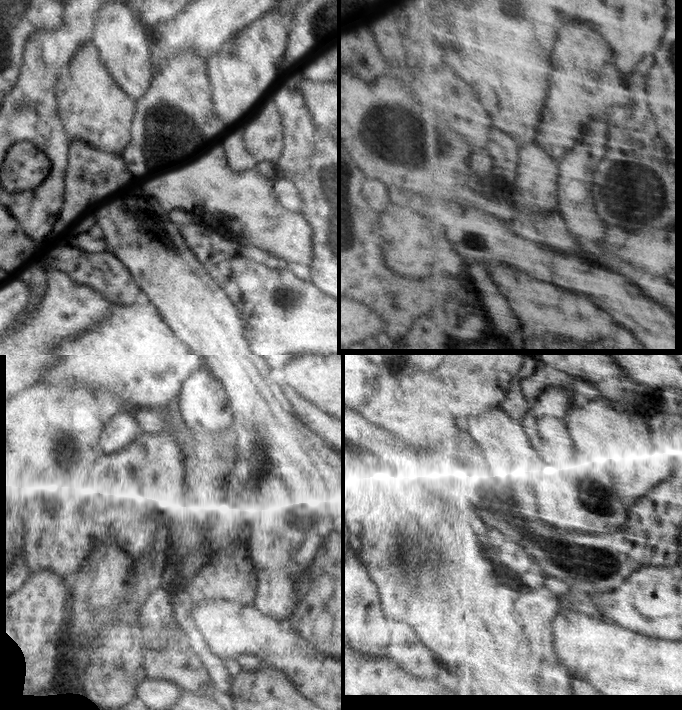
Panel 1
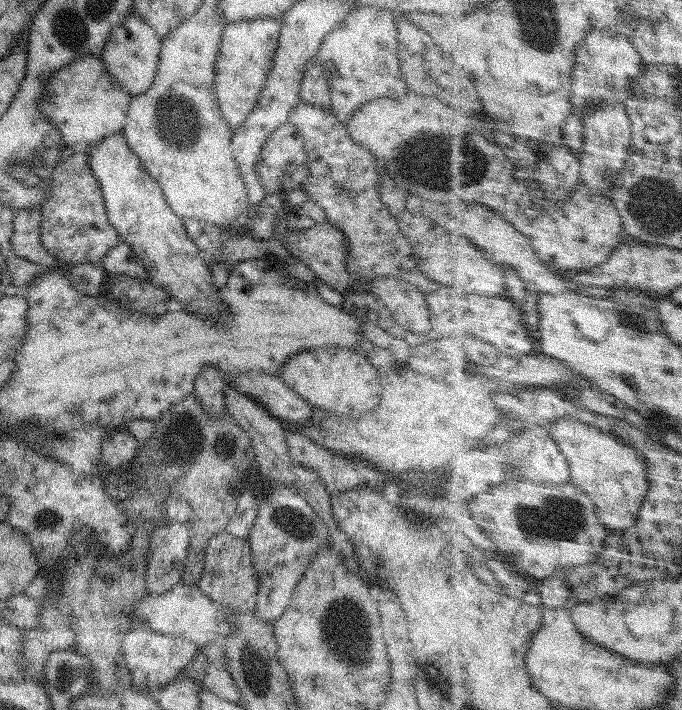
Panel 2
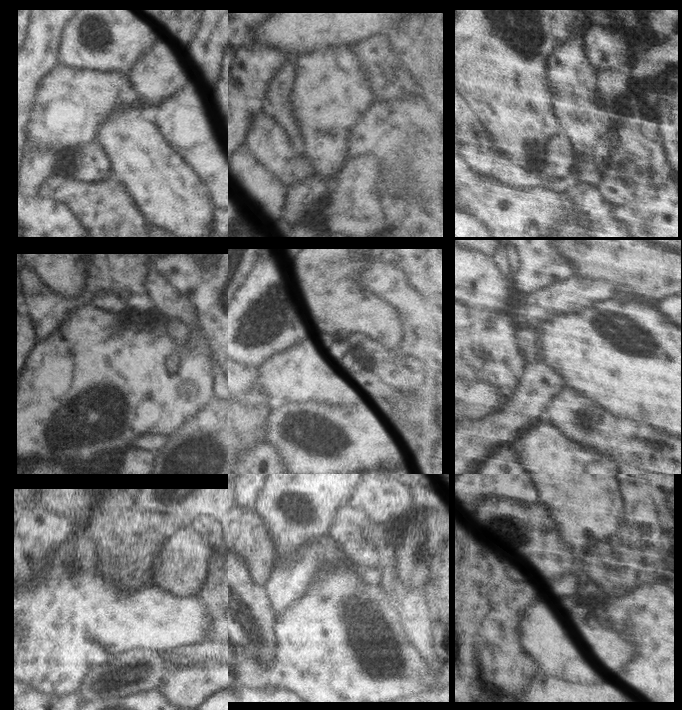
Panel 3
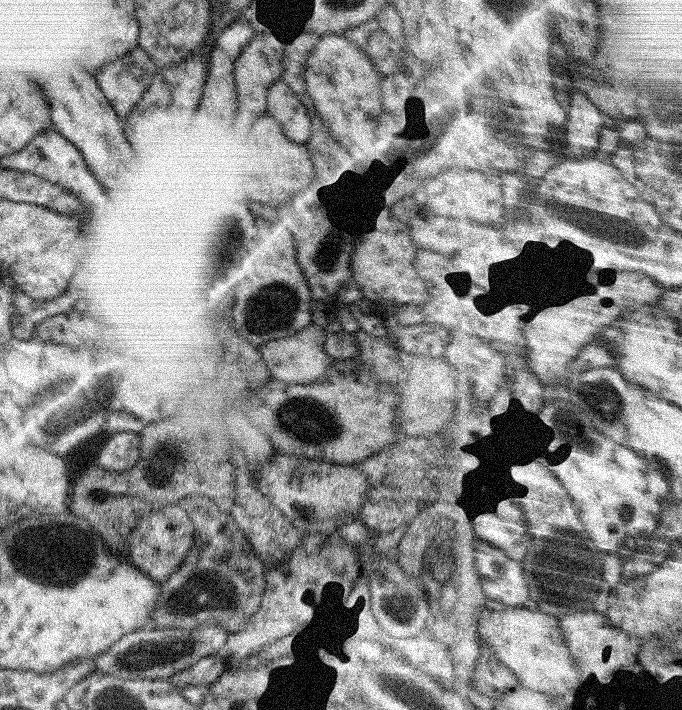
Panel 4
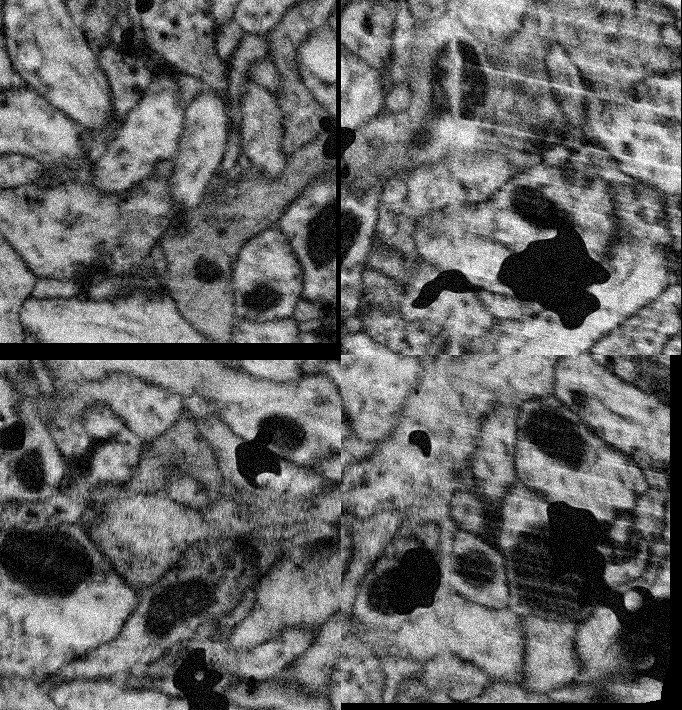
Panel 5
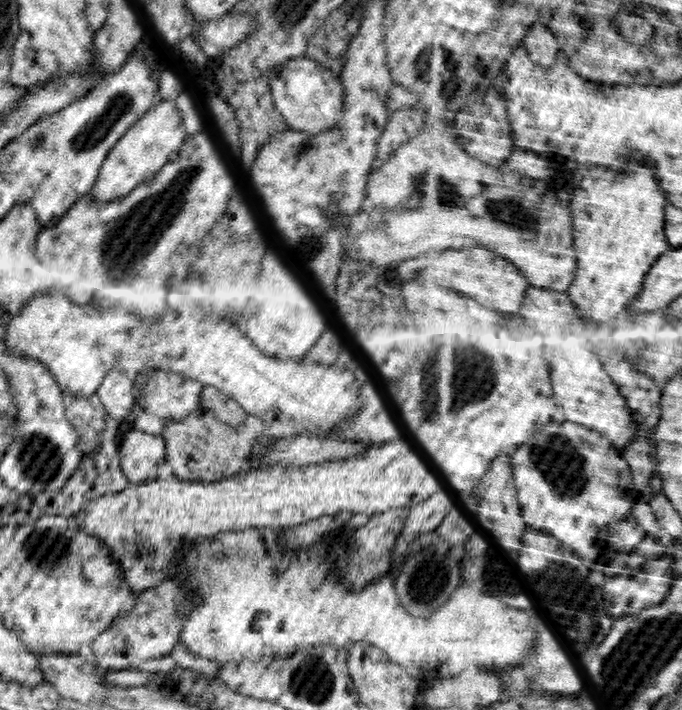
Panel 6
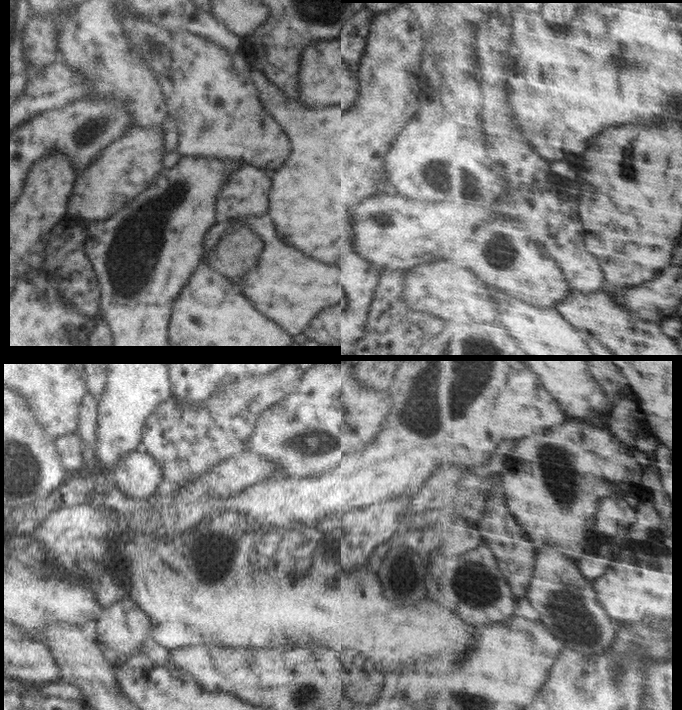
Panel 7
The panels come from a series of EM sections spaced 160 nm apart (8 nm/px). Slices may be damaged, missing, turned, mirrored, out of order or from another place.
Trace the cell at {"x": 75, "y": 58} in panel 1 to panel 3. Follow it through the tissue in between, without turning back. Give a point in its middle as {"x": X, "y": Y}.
{"x": 70, "y": 104}

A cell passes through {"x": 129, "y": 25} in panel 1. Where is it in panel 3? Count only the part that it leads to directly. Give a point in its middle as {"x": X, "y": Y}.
{"x": 160, "y": 73}

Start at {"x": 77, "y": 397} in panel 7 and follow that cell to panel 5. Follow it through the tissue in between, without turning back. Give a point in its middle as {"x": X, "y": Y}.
{"x": 302, "y": 422}

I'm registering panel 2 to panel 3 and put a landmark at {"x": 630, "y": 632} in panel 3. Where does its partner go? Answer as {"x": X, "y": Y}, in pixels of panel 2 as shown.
{"x": 653, "y": 629}

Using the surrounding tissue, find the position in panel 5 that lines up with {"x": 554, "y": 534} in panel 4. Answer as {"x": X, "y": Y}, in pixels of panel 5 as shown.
{"x": 537, "y": 531}

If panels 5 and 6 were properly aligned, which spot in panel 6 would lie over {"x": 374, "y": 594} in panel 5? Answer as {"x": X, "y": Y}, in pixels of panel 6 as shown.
{"x": 402, "y": 597}

